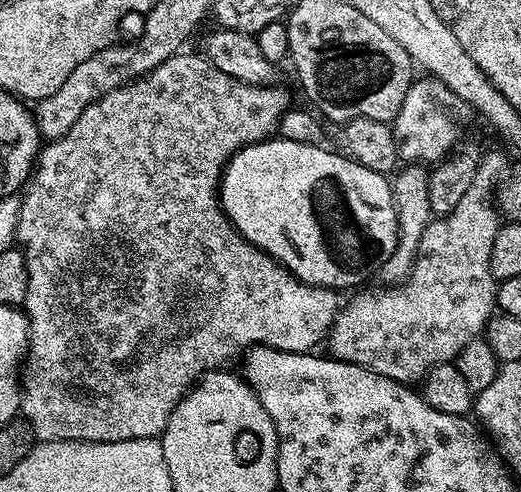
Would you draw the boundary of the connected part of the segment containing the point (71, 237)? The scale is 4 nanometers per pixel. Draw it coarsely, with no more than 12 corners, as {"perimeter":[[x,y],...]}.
{"perimeter":[[178,52],[17,221],[37,442],[157,438],[340,293],[220,206],[289,96]]}

